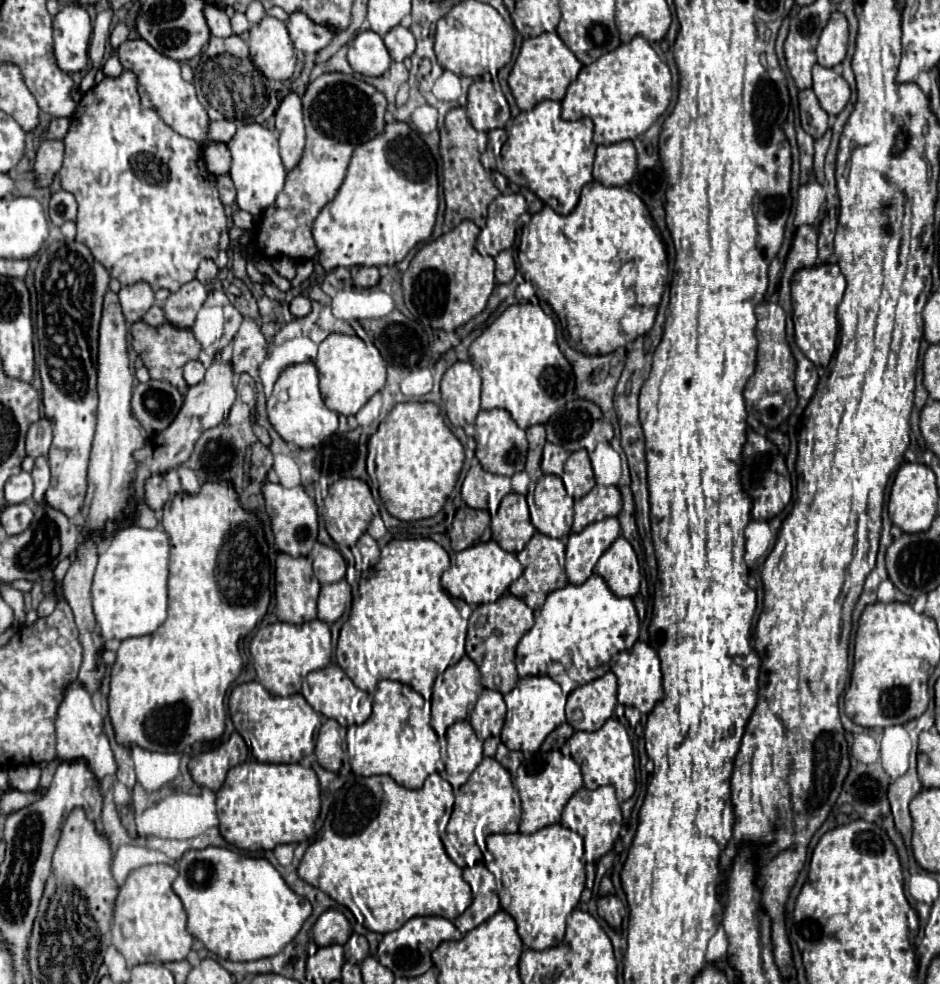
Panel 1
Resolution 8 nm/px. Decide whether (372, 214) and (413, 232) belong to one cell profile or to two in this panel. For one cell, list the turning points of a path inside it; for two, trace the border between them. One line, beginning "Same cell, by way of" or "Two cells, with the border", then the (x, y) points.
Same cell, by way of (393, 225)

